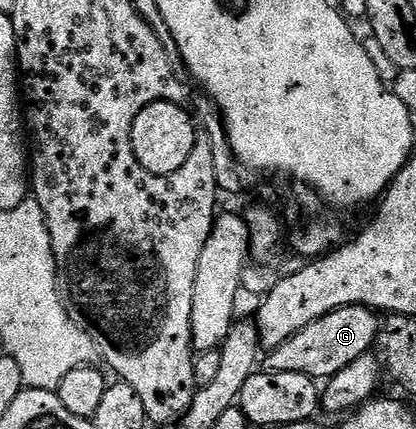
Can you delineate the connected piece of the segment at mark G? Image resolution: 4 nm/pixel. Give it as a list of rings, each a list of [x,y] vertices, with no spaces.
[[[342,305],[340,309],[309,323],[309,327],[297,331],[297,335],[281,343],[281,347],[270,350],[265,357],[266,372],[293,371],[316,379],[329,379],[349,367],[353,359],[361,359],[372,352],[376,348],[380,328],[381,317],[376,310],[368,309],[366,305]]]

